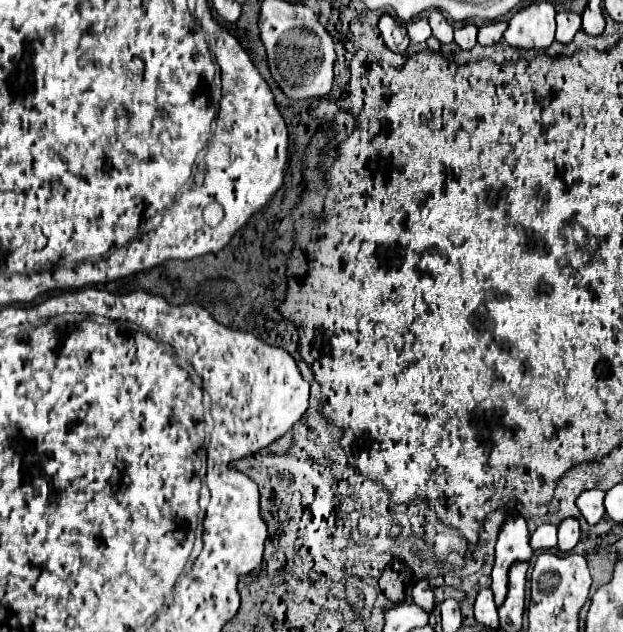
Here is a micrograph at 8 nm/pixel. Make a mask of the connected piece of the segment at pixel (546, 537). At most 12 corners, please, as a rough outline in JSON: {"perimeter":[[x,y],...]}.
{"perimeter":[[541,524],[531,534],[531,548],[545,550],[557,544],[557,528]]}

